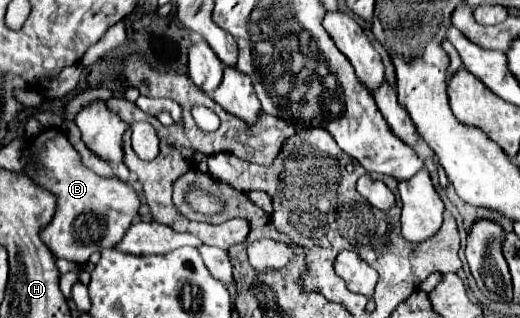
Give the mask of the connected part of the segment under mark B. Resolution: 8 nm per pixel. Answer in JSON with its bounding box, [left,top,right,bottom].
[26,128,140,264]

